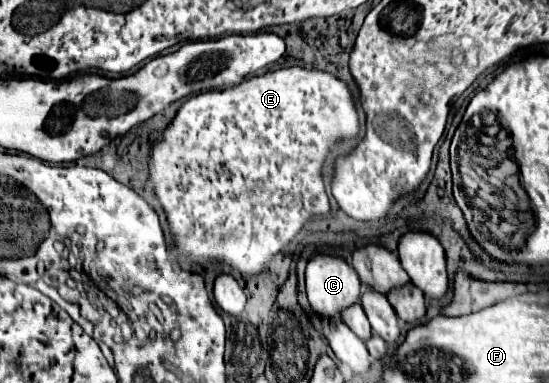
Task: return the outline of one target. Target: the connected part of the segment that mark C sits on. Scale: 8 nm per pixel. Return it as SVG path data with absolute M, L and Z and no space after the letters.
M316 253L310 257L308 265L306 265L306 293L308 293L308 301L312 305L312 309L318 315L340 315L342 309L350 307L352 303L360 301L360 279L354 271L354 267L338 255L326 255L326 253Z

